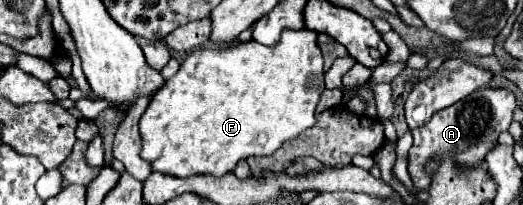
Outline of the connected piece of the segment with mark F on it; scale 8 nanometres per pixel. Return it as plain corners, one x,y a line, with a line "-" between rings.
282,30
280,42
274,46
264,46
258,44
256,40
250,42
240,42
234,46
226,48
204,48
204,50
194,50
188,54
188,58
180,64
180,70
176,76
172,76
150,100
146,112
140,118
140,134
142,134
142,158
152,162
154,172
166,172
172,176
192,176
192,174
214,174
222,176
228,170
234,170
238,160
248,158
248,156
270,156
274,150
278,150
286,140
298,138
306,128
312,128
316,122
316,106
320,100
320,94
324,90
324,56
322,50
318,48
318,34
312,30

